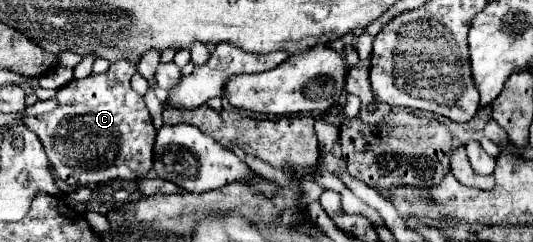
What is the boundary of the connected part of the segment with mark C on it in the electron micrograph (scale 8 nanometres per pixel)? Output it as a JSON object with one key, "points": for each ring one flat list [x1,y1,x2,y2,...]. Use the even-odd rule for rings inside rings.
{"points":[[114,62,104,74,72,80,52,100,36,100,22,110,22,122,40,138,50,166,70,186,102,184,116,178,142,178,152,170,156,128,144,98,130,88,136,64]]}

